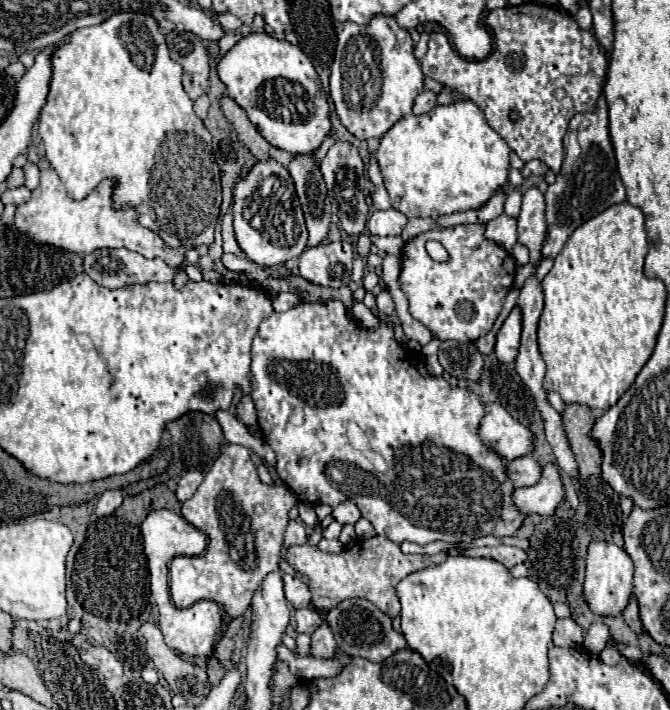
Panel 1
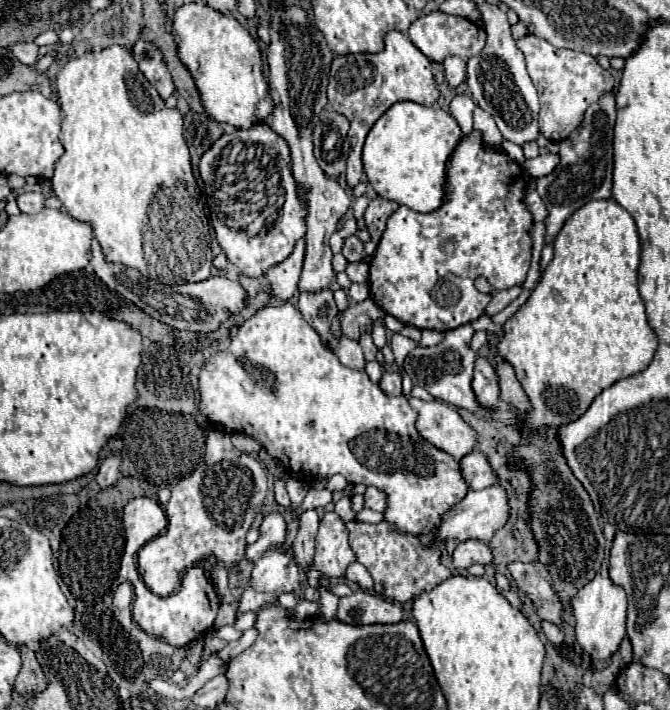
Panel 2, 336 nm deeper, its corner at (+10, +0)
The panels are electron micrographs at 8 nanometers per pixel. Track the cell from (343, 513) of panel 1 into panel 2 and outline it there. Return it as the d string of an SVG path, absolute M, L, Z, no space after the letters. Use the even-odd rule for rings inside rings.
M368 487L366 493L364 493L364 499L366 499L366 507L370 507L374 511L384 511L386 509L386 493L382 493L380 489Z

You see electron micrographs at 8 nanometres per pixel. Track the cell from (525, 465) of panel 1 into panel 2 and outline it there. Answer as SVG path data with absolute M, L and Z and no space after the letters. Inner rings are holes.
M472 451L466 457L462 457L460 465L462 465L462 477L466 477L470 489L484 489L496 483L496 475L492 473L486 457L480 451Z

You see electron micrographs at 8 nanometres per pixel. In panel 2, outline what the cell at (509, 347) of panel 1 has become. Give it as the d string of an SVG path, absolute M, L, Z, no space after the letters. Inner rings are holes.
M482 357L476 359L472 389L474 389L478 405L482 405L484 409L496 409L500 405L500 401L498 401L500 387L498 387L498 381L496 381L494 367Z

